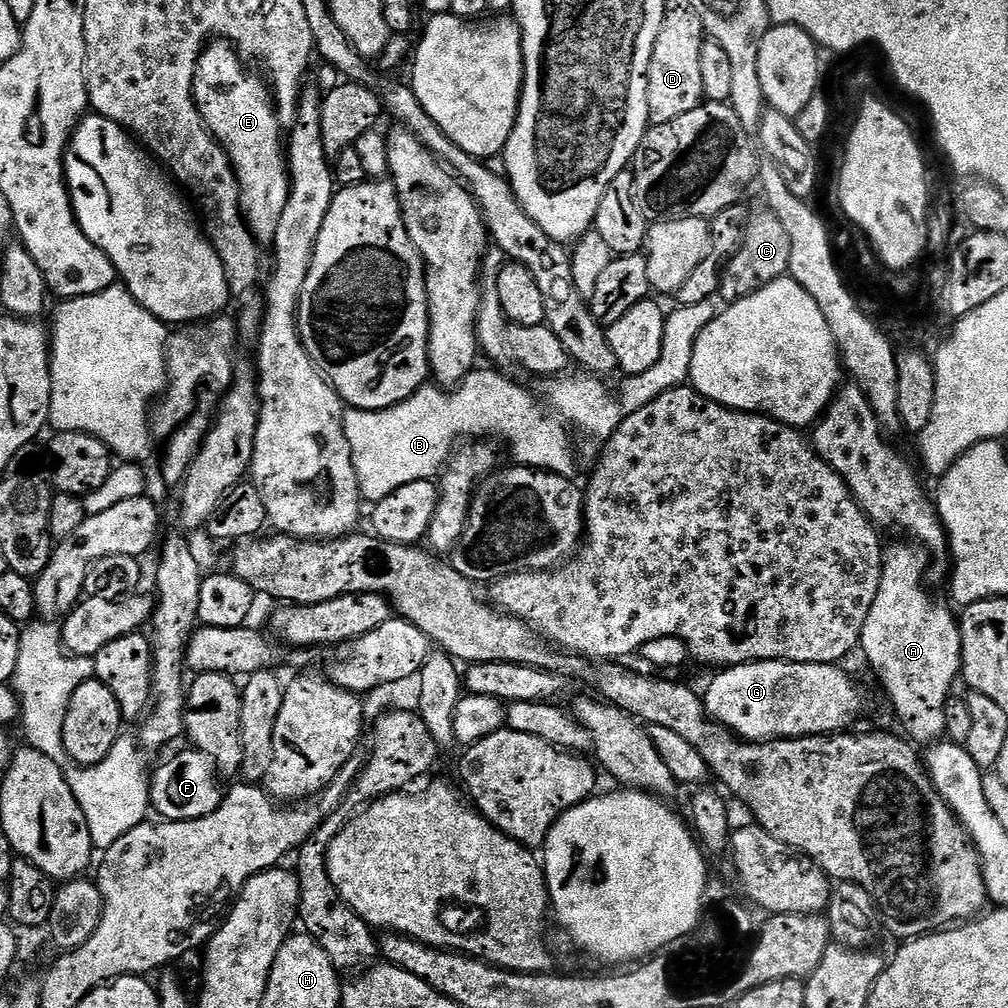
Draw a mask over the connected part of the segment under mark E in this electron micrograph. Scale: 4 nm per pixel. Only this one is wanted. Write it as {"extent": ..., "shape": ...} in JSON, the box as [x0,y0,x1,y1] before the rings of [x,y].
{"extent":[192,38,288,245],"shape":[[[216,38],[200,53],[194,74],[192,93],[204,125],[212,132],[213,138],[224,147],[232,167],[236,169],[236,181],[240,187],[240,210],[244,221],[252,231],[252,237],[261,245],[271,245],[274,234],[278,234],[278,218],[288,197],[288,174],[286,171],[286,152],[282,147],[282,125],[276,115],[276,105],[270,95],[270,88],[263,79],[247,72],[245,61],[231,44]]]}

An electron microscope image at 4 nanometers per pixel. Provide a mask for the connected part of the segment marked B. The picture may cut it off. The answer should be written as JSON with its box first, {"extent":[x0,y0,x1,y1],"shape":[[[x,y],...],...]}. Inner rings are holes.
{"extent":[344,294,725,502],"shape":[[[718,294],[697,302],[695,306],[681,304],[673,307],[673,312],[669,311],[664,321],[662,354],[658,354],[658,362],[642,374],[624,376],[620,400],[597,375],[564,374],[545,383],[548,384],[544,388],[547,408],[518,381],[492,368],[477,366],[451,390],[425,386],[402,403],[377,412],[349,407],[344,414],[344,429],[350,442],[356,477],[360,480],[361,497],[375,502],[386,498],[386,494],[394,494],[394,490],[398,490],[398,486],[406,486],[406,482],[439,477],[449,456],[465,438],[497,436],[508,443],[517,465],[575,477],[576,456],[572,453],[568,428],[577,428],[599,442],[607,442],[625,416],[642,410],[642,406],[650,406],[650,402],[654,402],[658,394],[666,394],[666,390],[685,387],[692,375],[698,334],[702,334],[702,330],[706,330],[706,326],[714,322],[725,307],[725,300]]]}

